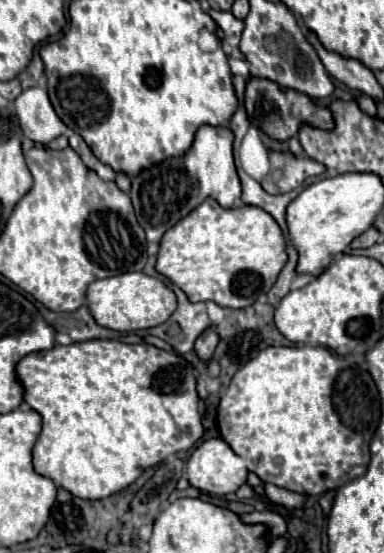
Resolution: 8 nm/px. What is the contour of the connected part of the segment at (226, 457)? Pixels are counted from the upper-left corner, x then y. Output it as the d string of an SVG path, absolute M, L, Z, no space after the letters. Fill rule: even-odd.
M221 438L201 442L187 460L187 480L193 488L209 494L237 492L247 482L245 460Z

